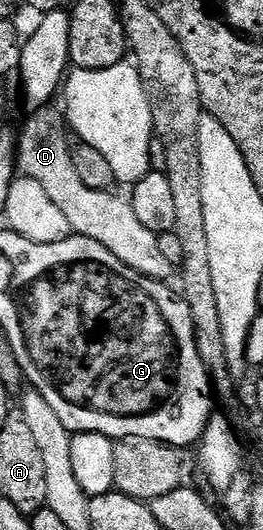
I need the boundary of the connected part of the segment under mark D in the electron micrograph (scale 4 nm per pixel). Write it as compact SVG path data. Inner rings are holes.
M47 105L35 110L31 115L34 116L22 127L22 136L19 134L16 139L17 170L25 178L40 181L40 185L44 185L48 197L52 197L54 204L64 212L64 217L68 217L68 225L73 234L83 235L100 245L104 245L104 249L108 249L108 253L112 253L112 257L124 261L124 265L128 265L128 269L136 269L136 273L140 273L144 277L159 281L169 280L169 275L174 275L176 269L172 265L168 265L168 260L164 258L164 253L160 250L159 234L146 229L143 222L134 215L131 200L126 197L121 199L120 196L114 195L115 193L111 193L109 190L90 189L80 181L72 161L72 145L66 140L68 124L65 114L59 108L57 111L54 105Z

